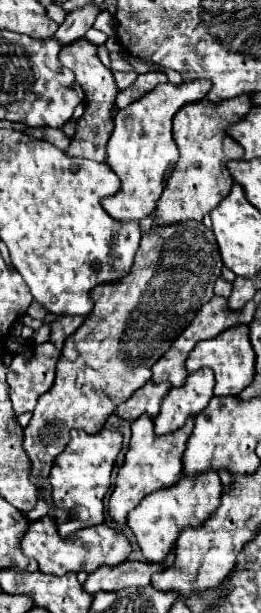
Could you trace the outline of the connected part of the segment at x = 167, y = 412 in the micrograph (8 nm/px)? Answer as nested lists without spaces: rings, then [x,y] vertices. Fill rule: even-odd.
[[[200,369],[192,375],[188,375],[186,383],[180,389],[170,389],[170,393],[162,401],[162,411],[154,419],[154,433],[166,435],[172,433],[188,421],[188,417],[196,417],[202,413],[210,399],[214,389],[214,375],[208,369]]]

